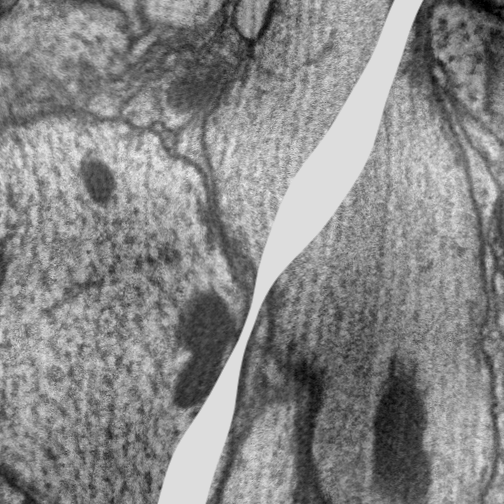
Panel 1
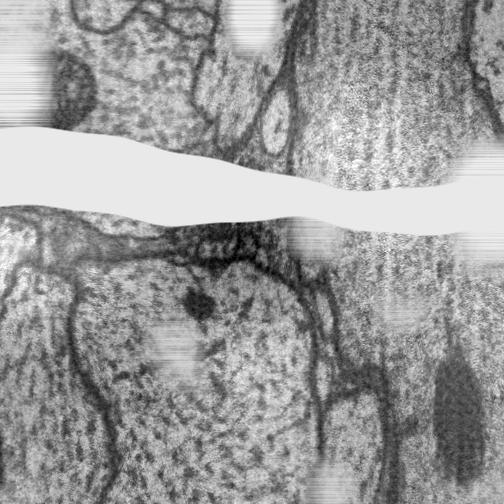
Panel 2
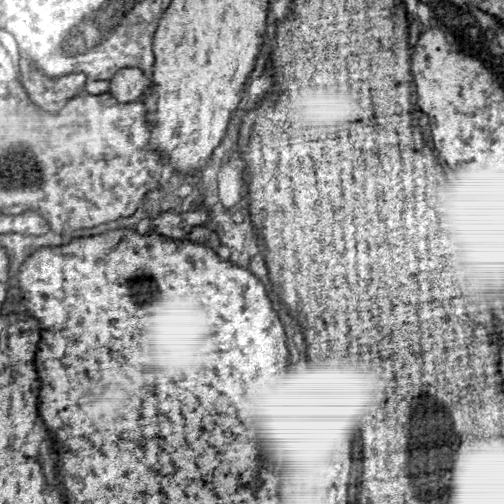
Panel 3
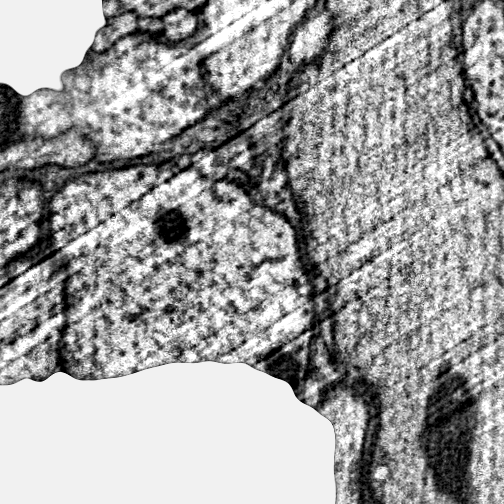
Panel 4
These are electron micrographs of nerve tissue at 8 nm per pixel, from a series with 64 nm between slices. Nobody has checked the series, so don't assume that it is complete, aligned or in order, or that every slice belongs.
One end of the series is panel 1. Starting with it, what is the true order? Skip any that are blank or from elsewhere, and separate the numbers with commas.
1, 4, 3, 2

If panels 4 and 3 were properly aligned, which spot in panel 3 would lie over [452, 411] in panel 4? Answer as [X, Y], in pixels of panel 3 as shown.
[433, 447]

